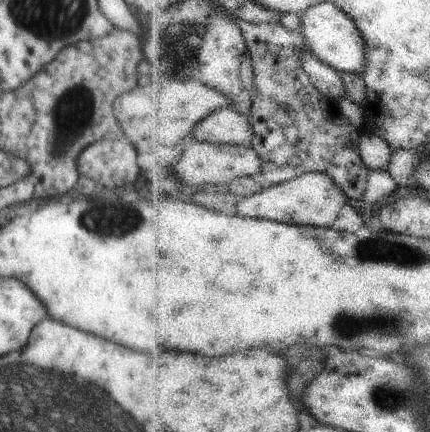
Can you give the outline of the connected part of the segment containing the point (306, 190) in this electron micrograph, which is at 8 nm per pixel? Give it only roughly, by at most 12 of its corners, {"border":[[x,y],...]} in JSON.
{"border":[[313,172],[241,199],[236,216],[331,228],[350,198]]}

